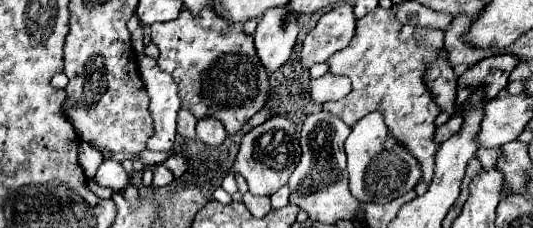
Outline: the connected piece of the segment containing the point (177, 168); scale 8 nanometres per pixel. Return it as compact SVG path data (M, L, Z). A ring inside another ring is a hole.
M176 155L176 157L170 157L170 159L166 161L166 165L172 169L172 173L174 174L175 179L180 178L184 173L188 171L188 167L190 167L190 163L188 163L188 159L186 159L184 155Z

